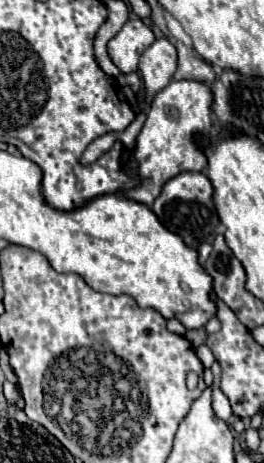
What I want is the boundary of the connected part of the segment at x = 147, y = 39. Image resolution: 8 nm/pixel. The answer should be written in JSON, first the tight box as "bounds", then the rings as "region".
{"bounds":[107,18,155,72],"region":[[[139,18],[129,20],[115,38],[109,40],[107,52],[113,64],[123,72],[137,72],[139,56],[155,42],[155,36],[149,26],[145,26]]]}

